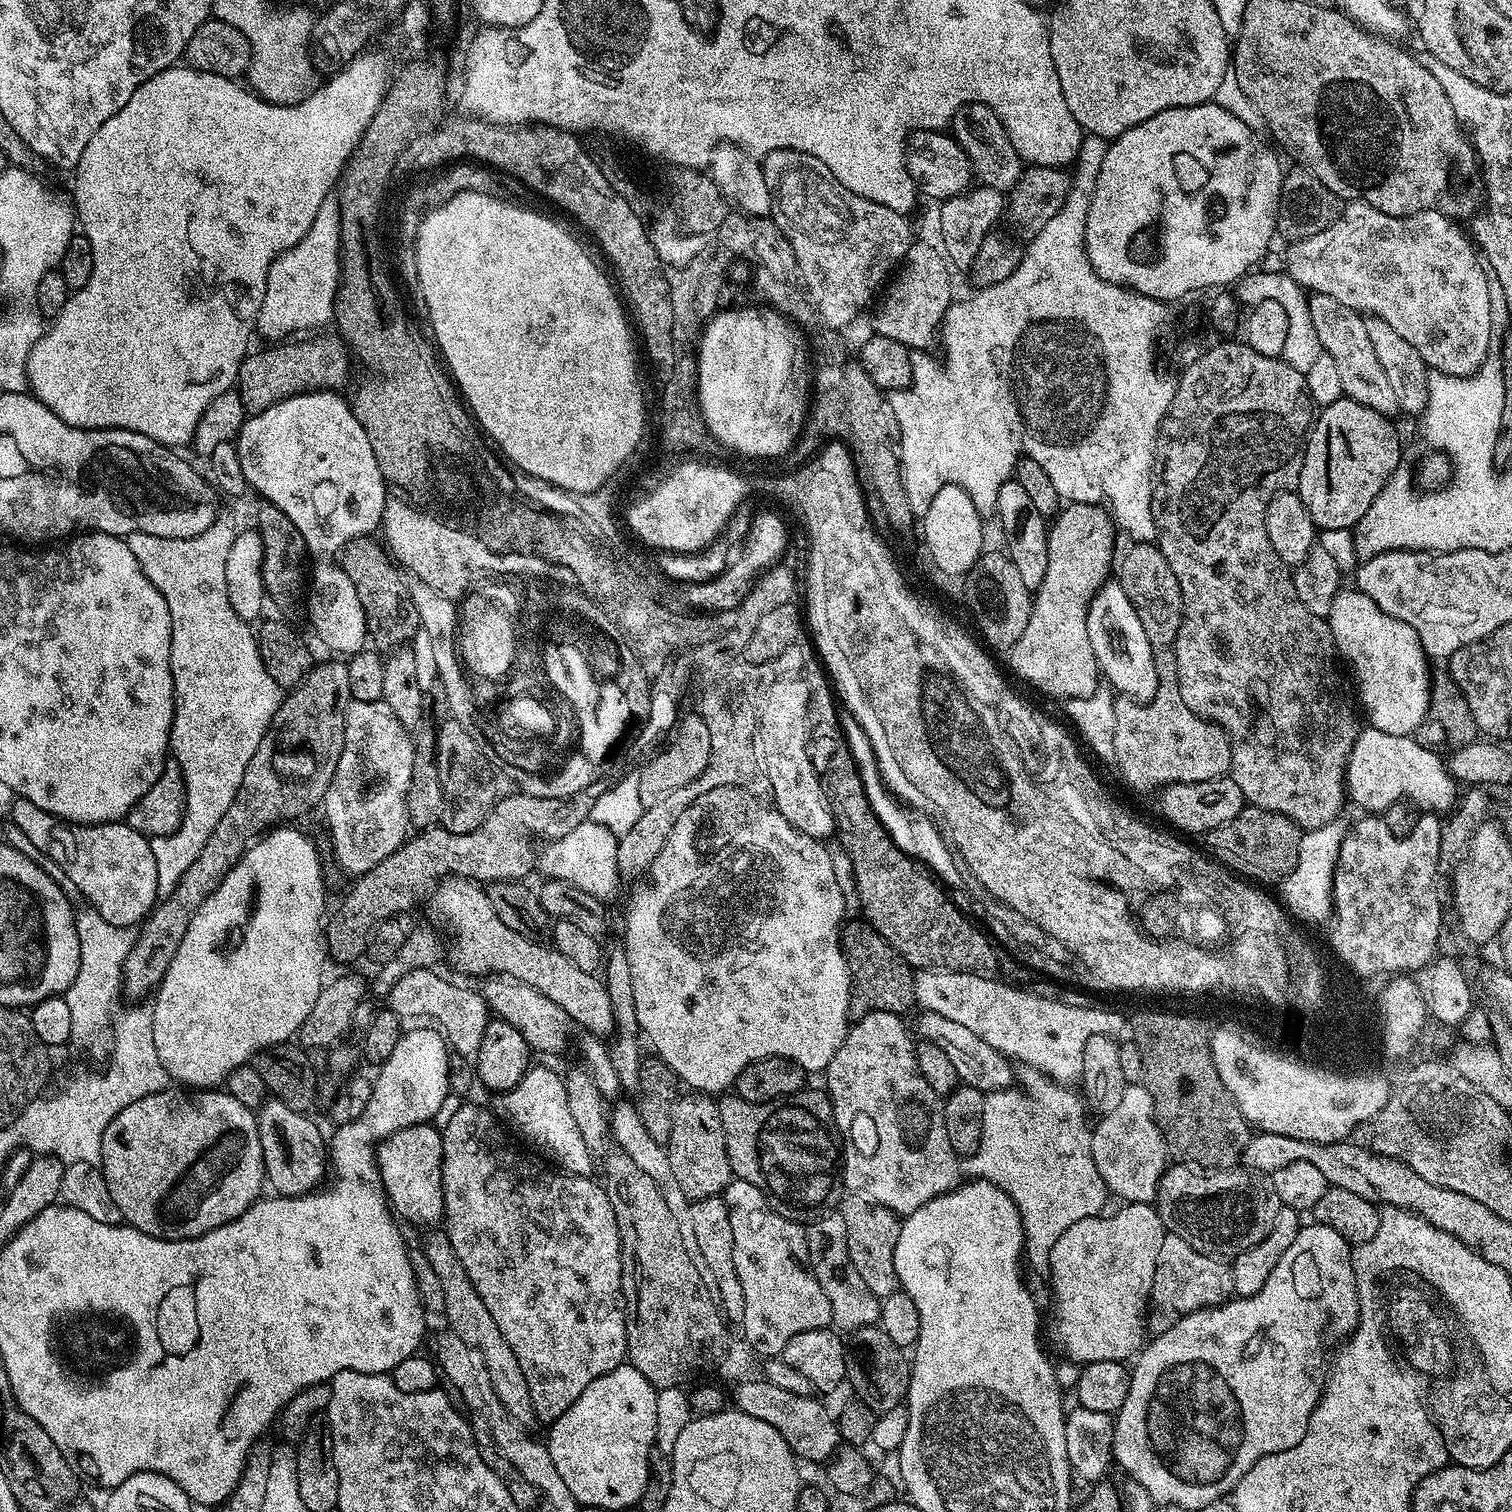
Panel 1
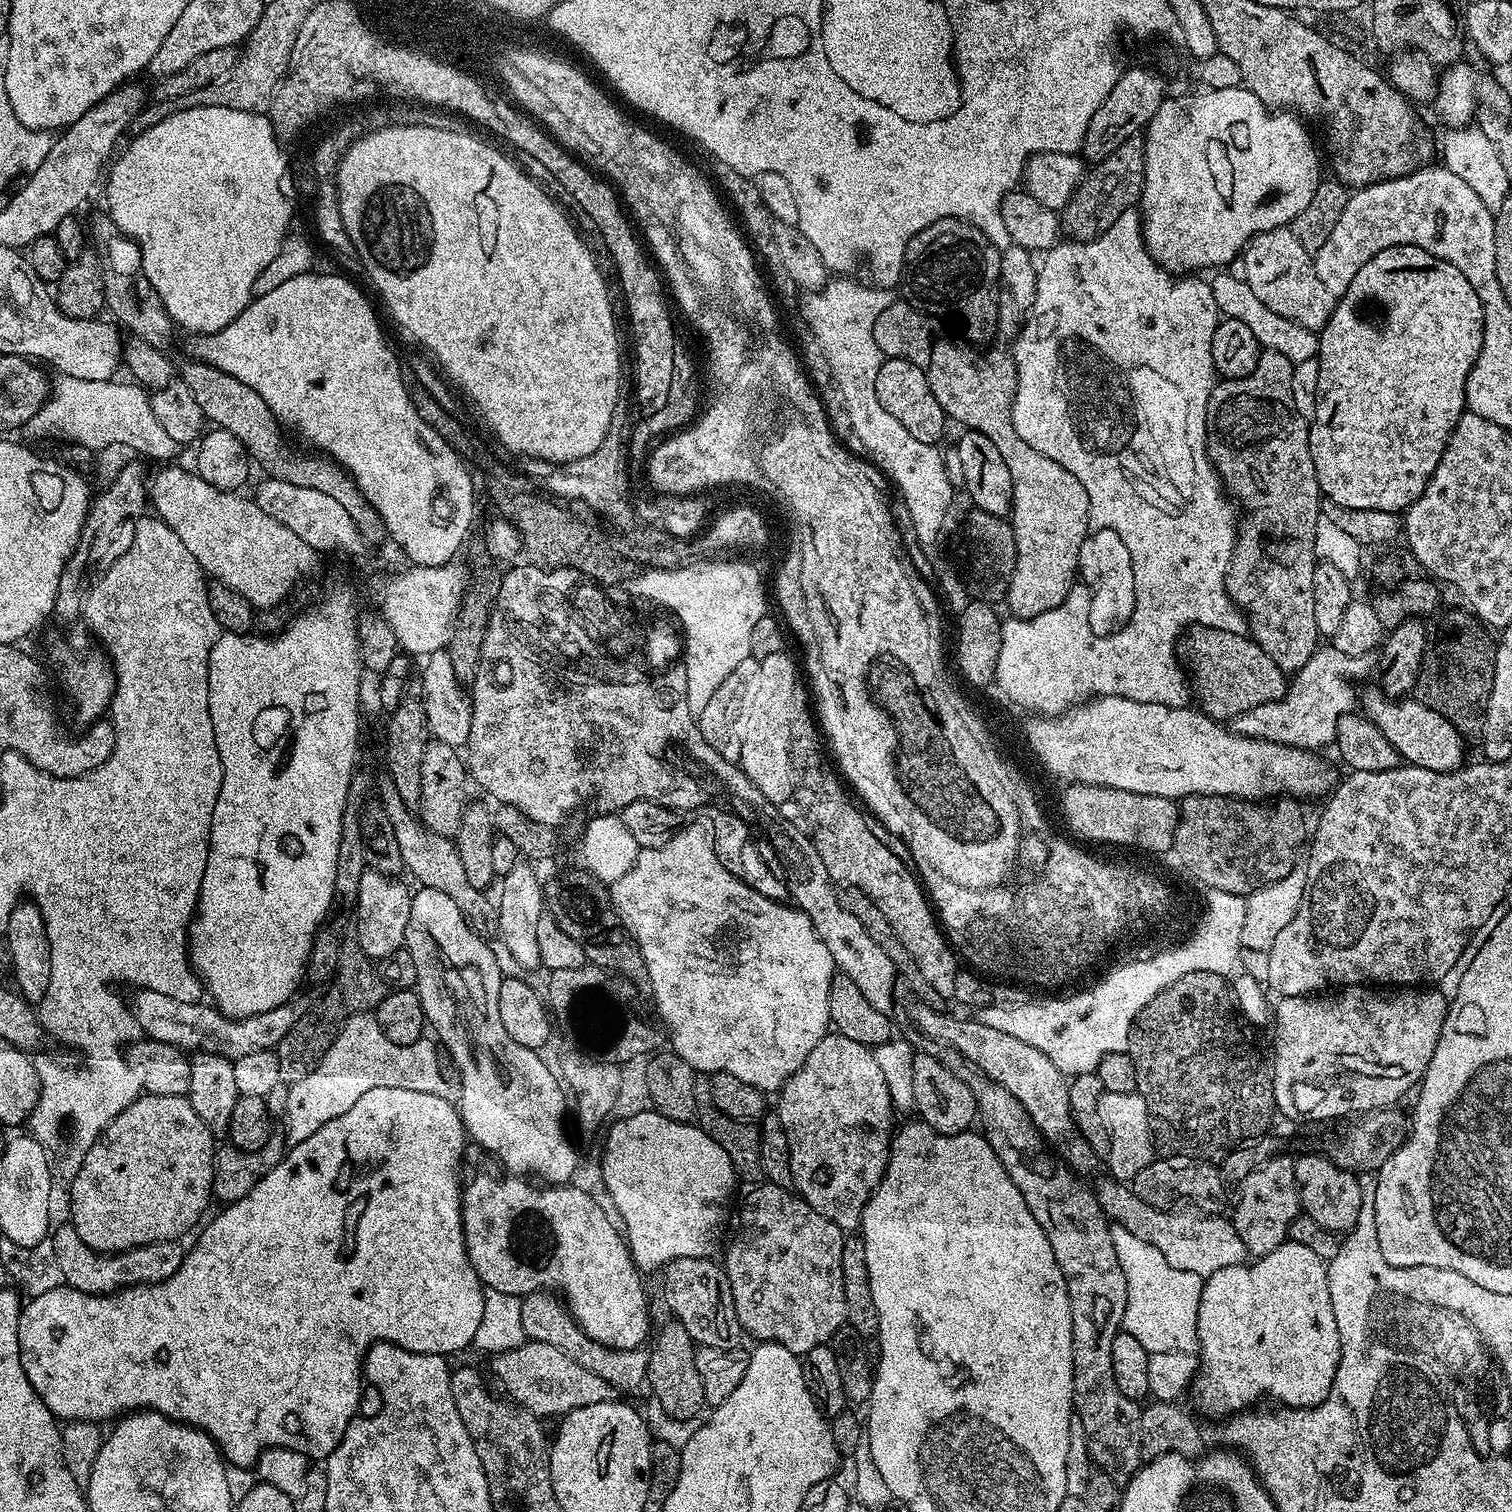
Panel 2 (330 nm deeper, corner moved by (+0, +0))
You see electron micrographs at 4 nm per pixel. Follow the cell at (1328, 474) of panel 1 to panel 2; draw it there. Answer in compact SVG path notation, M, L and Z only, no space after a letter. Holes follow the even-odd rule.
M1399 244L1382 250L1354 274L1354 282L1336 301L1336 309L1324 328L1319 329L1320 381L1316 395L1316 411L1310 420L1310 454L1314 458L1314 470L1318 474L1320 491L1331 503L1354 510L1386 510L1397 514L1411 508L1430 482L1434 470L1448 445L1448 436L1466 410L1464 387L1478 354L1482 350L1484 337L1484 304L1478 298L1474 286L1458 266L1430 254L1413 244Z

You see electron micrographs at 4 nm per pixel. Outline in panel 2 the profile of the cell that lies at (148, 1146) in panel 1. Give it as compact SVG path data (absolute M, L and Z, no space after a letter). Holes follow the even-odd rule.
M141 1094L133 1100L130 1106L126 1106L116 1115L110 1123L105 1126L104 1131L97 1136L82 1166L77 1168L72 1180L72 1217L70 1223L76 1228L86 1246L101 1254L115 1254L125 1252L128 1249L136 1248L143 1244L158 1243L160 1241L179 1241L195 1226L201 1223L200 1215L208 1208L208 1200L213 1199L212 1195L212 1161L216 1159L217 1145L212 1144L214 1133L194 1114L194 1106L188 1101L187 1095L182 1096L153 1096Z

